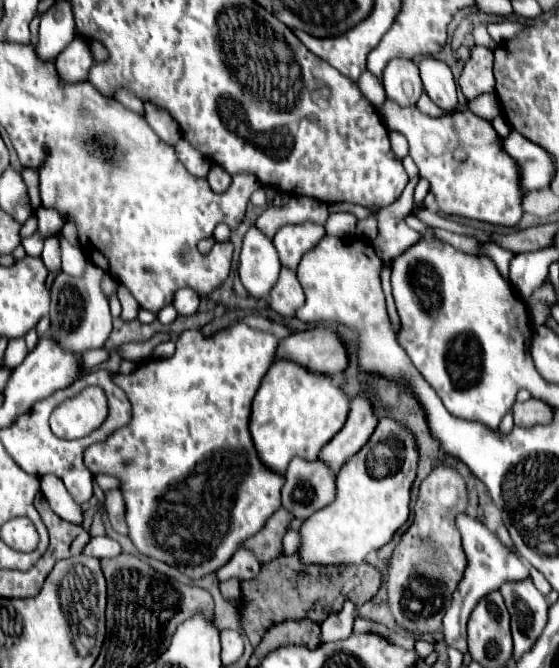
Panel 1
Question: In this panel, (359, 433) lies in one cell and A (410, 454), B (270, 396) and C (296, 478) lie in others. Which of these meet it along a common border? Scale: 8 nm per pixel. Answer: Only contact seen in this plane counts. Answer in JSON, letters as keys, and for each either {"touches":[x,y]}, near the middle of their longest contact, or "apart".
{"A":{"touches":[353,455]},"B":{"touches":[338,432]},"C":{"touches":[328,465]}}

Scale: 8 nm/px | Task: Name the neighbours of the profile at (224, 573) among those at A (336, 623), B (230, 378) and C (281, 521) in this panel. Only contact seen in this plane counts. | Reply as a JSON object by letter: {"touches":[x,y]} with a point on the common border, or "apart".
{"A":"apart","B":{"touches":[227,561]},"C":{"touches":[252,553]}}

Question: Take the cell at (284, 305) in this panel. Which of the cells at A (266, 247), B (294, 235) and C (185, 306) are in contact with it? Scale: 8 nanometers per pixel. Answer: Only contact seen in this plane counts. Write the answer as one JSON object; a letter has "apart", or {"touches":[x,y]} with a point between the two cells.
{"A":{"touches":[276,281]},"B":{"touches":[288,267]},"C":"apart"}

